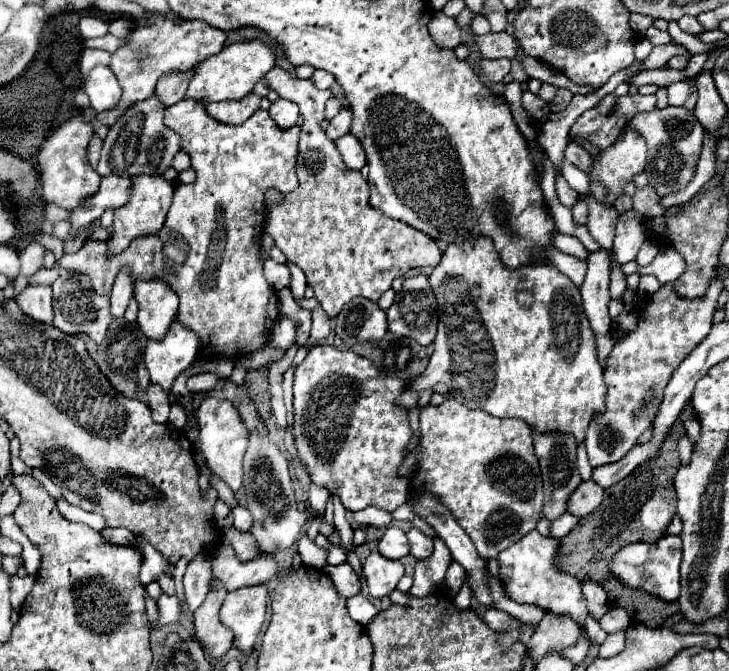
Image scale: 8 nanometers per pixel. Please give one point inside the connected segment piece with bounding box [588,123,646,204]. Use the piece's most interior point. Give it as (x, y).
(616, 166)

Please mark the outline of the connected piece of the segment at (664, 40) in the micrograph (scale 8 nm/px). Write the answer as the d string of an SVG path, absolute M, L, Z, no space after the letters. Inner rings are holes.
M650 26L650 28L646 30L646 38L648 38L654 46L658 46L658 44L672 44L672 42L674 42L668 32L662 32L662 30L654 28L654 26Z

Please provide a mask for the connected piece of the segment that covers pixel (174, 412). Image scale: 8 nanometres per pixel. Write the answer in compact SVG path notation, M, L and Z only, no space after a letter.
M172 404L172 410L170 410L170 424L172 426L176 426L176 428L182 428L184 424L186 424L186 414L184 414L184 410L182 410L182 406L178 406L178 404Z

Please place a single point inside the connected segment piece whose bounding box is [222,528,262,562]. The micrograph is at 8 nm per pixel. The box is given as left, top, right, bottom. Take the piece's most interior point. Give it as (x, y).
(244, 545)

